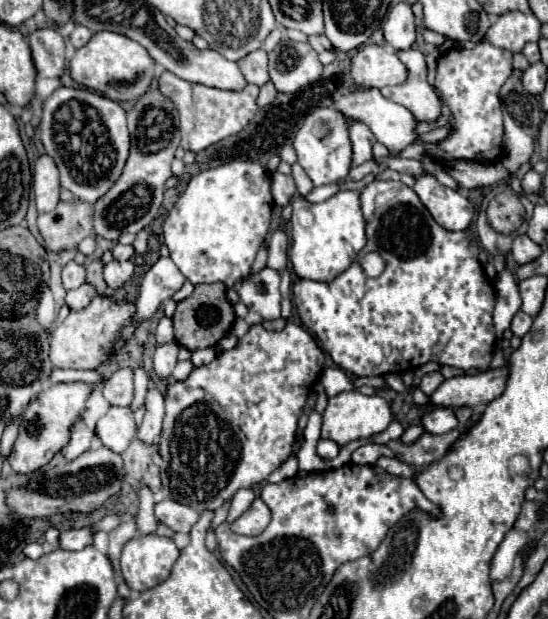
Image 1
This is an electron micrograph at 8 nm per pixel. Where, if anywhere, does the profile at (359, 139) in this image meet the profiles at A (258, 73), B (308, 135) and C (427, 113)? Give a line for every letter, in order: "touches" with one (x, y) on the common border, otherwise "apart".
A: apart
B: touches (351, 145)
C: apart

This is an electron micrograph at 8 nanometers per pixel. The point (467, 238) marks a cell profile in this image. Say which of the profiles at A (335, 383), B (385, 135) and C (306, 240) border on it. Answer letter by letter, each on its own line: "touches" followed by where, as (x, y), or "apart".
A: touches (341, 368)
B: apart
C: touches (355, 256)

